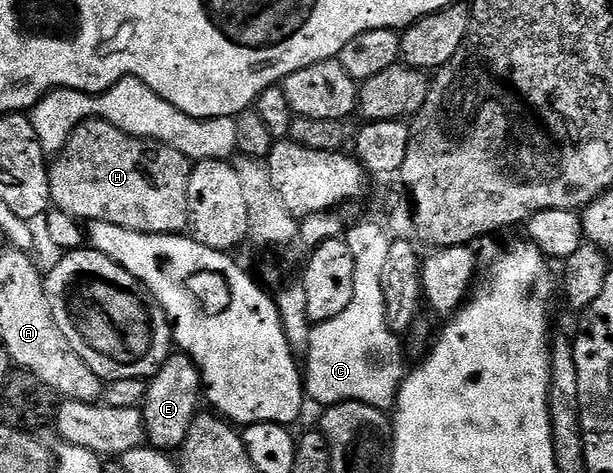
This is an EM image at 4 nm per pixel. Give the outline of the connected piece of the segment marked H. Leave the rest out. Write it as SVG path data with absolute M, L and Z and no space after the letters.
M87 120L76 127L64 149L55 153L51 161L48 177L52 204L56 210L79 222L114 222L114 226L145 232L151 236L184 234L189 231L188 195L193 167L193 161L171 148L169 144L131 136L105 120Z

